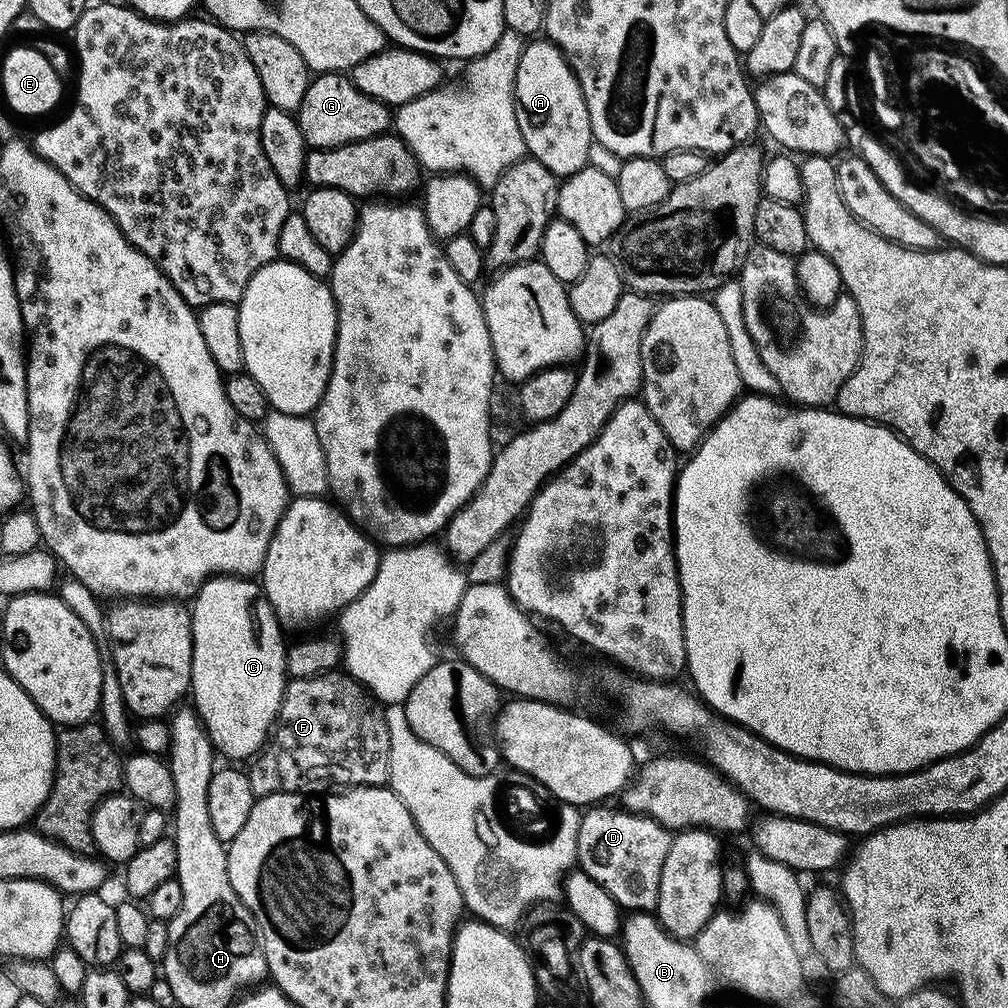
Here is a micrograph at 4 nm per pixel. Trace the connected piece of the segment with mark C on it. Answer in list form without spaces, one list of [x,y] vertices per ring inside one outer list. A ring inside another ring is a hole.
[[[209,576],[196,591],[190,611],[193,707],[222,756],[251,759],[267,743],[282,706],[286,683],[282,625],[264,597],[263,587],[242,576]]]

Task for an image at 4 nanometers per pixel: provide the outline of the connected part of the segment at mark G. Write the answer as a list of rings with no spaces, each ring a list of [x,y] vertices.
[[[339,72],[313,75],[308,82],[308,92],[294,115],[309,149],[337,148],[350,142],[382,136],[393,123],[389,105],[362,94],[362,90],[358,90],[347,75]]]

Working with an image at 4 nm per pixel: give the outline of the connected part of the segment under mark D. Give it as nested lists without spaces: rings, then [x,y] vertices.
[[[592,806],[580,817],[577,838],[576,864],[621,909],[633,912],[652,912],[658,902],[658,882],[662,882],[662,865],[670,850],[673,833],[654,818],[639,816],[623,807]]]

